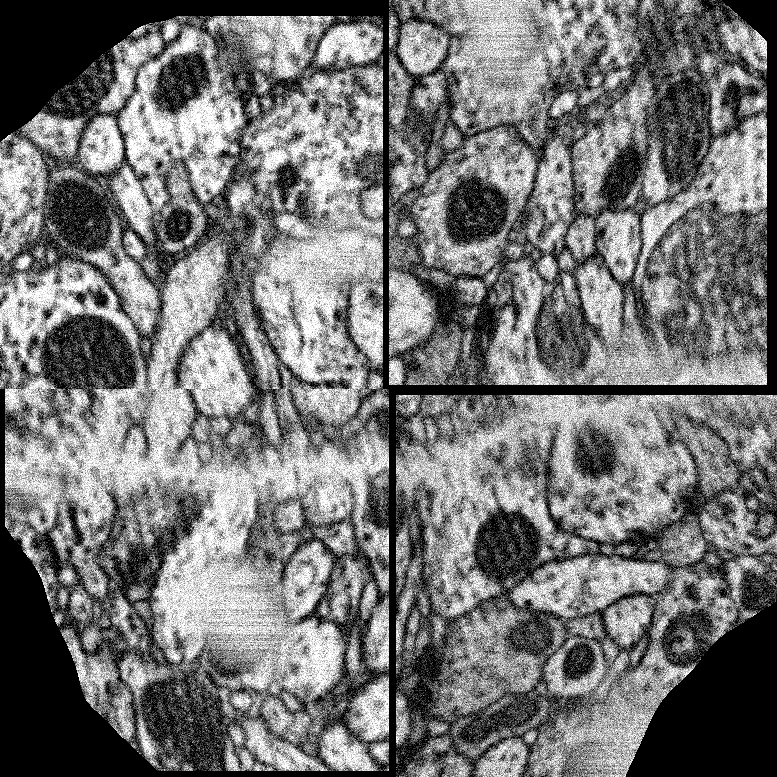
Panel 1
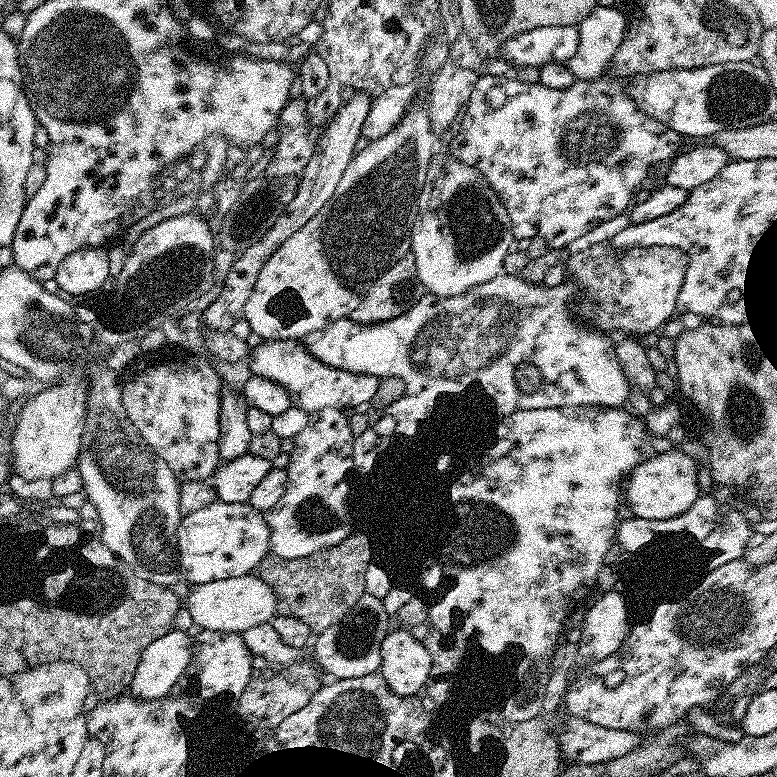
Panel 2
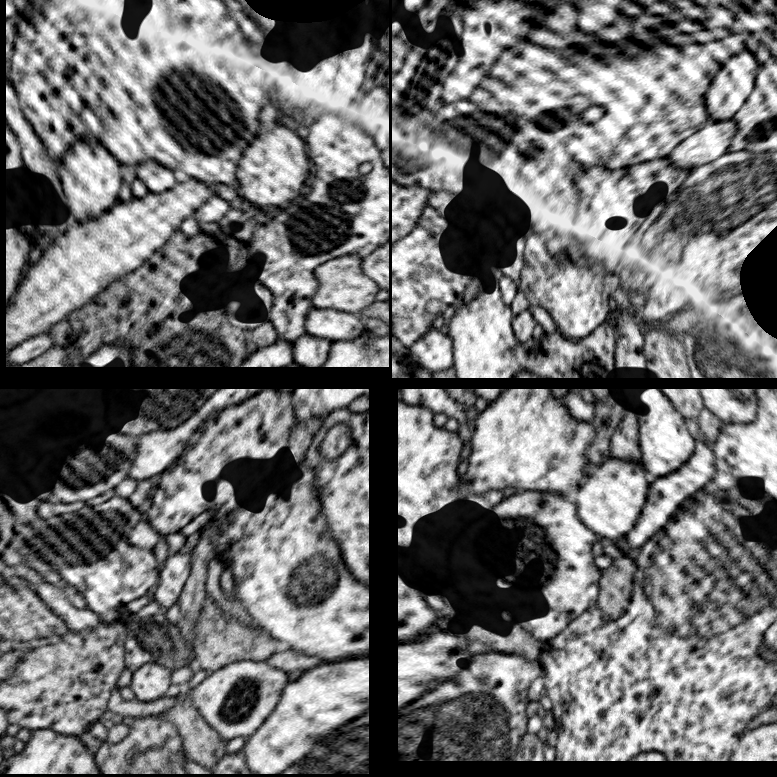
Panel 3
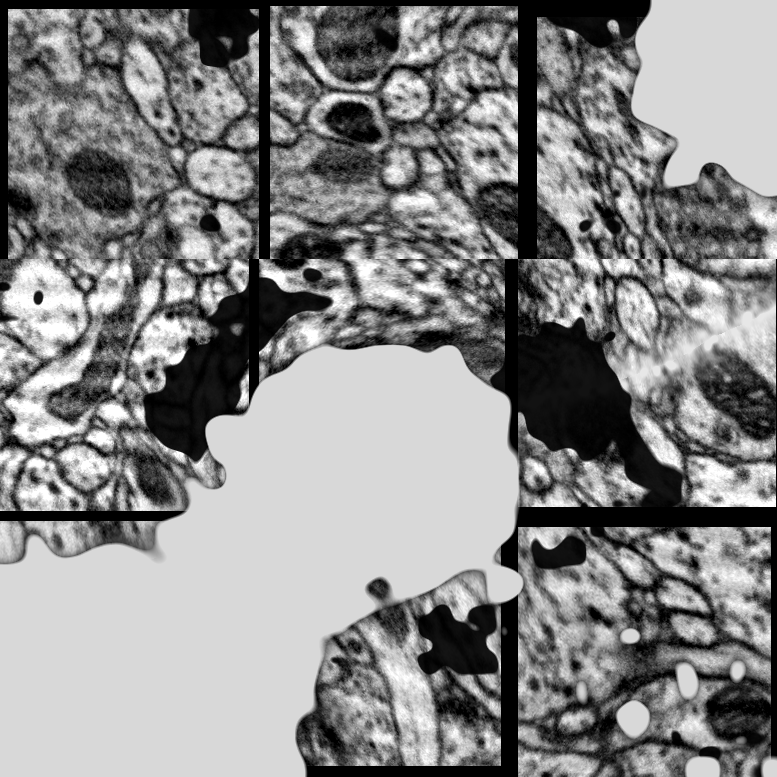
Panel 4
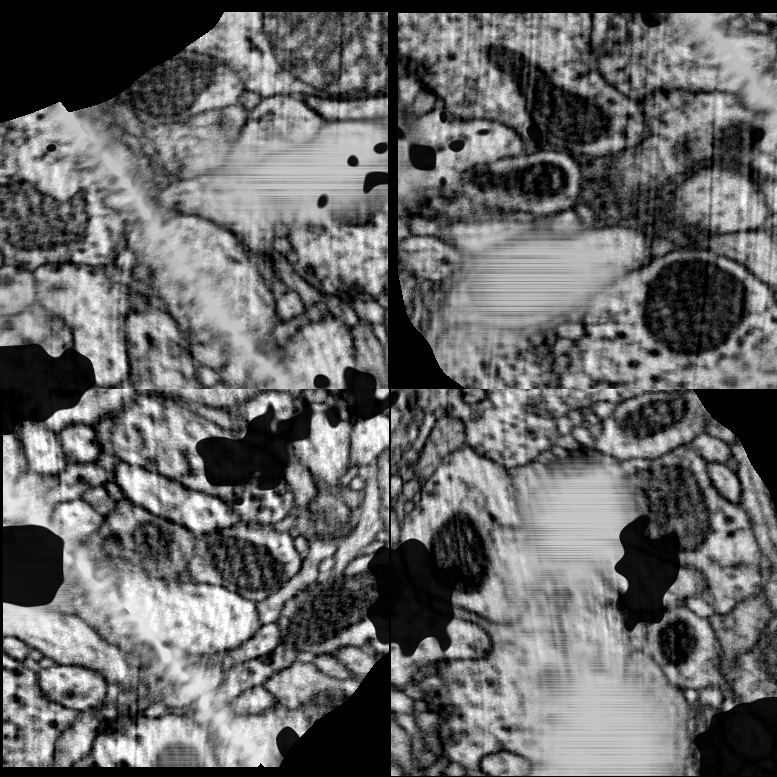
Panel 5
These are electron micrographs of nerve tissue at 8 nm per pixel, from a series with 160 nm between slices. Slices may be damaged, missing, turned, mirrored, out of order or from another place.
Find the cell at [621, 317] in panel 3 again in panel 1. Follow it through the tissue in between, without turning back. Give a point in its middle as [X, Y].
[616, 235]

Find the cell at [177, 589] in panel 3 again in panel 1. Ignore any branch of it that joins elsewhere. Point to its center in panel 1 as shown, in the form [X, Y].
[380, 634]

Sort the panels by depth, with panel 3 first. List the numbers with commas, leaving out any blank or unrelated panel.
3, 5, 1, 4, 2

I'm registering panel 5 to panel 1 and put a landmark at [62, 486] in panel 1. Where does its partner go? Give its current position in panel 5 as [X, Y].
[64, 700]

